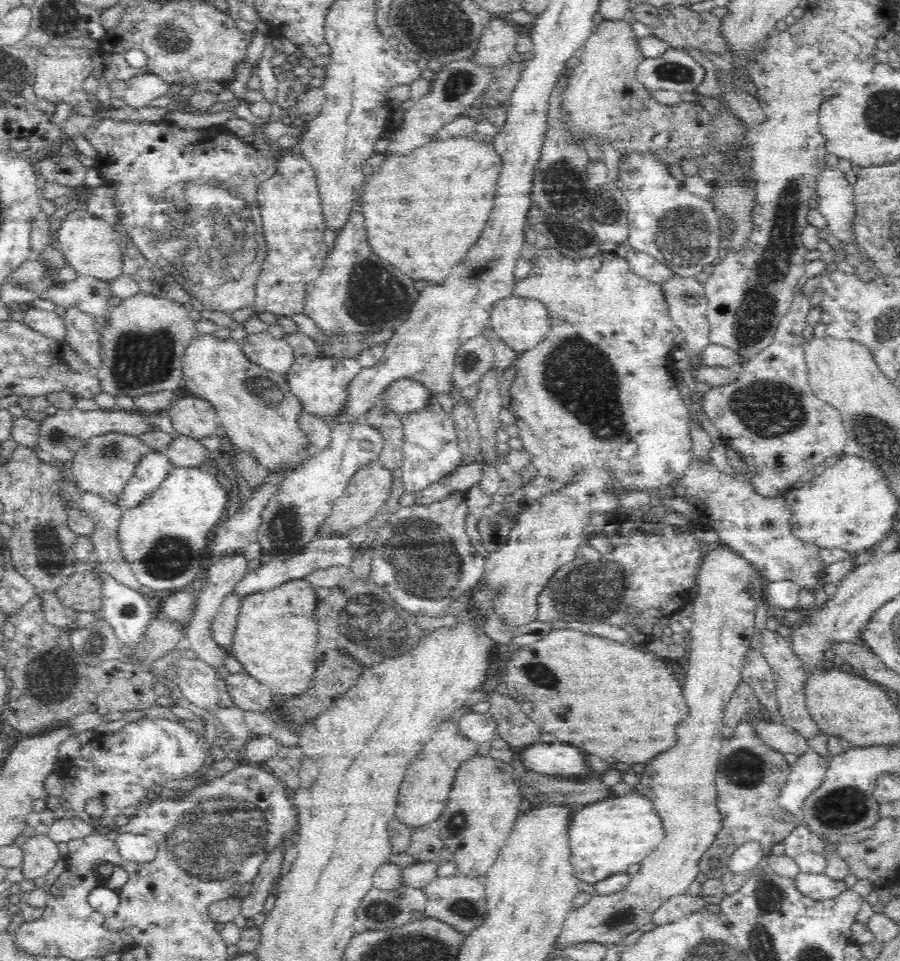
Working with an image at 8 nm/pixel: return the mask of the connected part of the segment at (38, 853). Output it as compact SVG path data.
M48 835L32 836L24 842L20 850L22 851L23 858L22 873L28 880L36 880L36 878L44 877L56 861L62 857L58 852L56 843L49 838Z

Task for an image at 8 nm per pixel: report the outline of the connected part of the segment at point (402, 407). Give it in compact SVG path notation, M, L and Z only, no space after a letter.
M400 379L386 390L382 401L396 413L415 412L428 408L434 402L431 390L419 380Z

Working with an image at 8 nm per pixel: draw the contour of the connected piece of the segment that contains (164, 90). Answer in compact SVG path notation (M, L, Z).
M139 73L126 80L123 100L133 108L148 106L152 100L173 94L178 86L168 83L153 73Z

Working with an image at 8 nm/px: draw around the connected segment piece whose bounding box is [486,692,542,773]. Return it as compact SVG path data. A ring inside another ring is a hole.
M493 692L486 697L486 700L491 704L489 713L497 720L498 736L510 745L520 771L522 773L530 771L530 768L521 767L524 760L521 763L519 760L530 746L542 743L541 728L536 726L536 723L523 711L523 707L511 696Z

